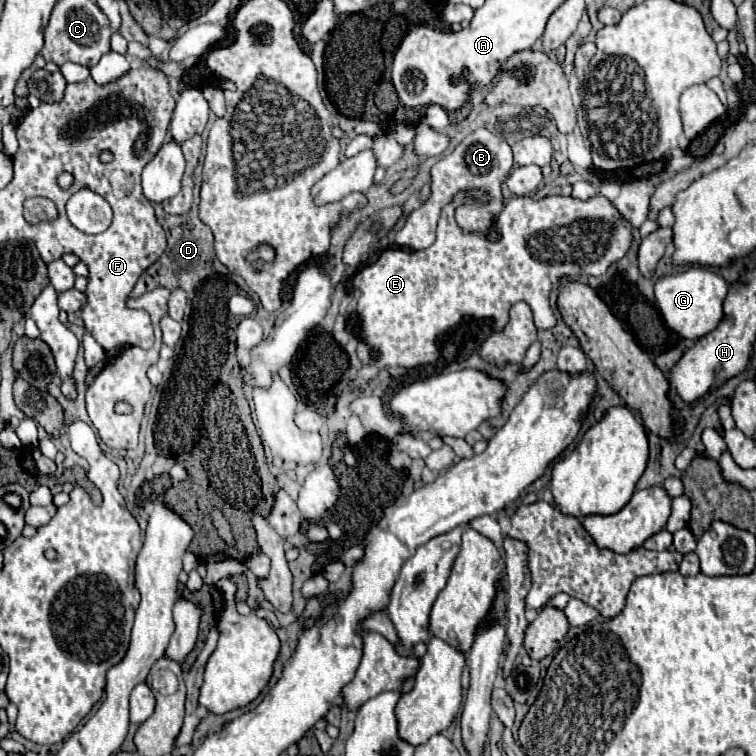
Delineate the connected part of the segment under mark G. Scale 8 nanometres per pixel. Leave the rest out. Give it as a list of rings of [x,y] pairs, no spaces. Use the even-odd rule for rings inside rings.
[[[692,267],[686,269],[684,273],[664,277],[656,283],[654,291],[656,291],[654,295],[656,295],[658,309],[666,325],[684,339],[700,339],[712,329],[716,329],[716,325],[724,319],[722,303],[728,293],[728,283],[710,269]]]

